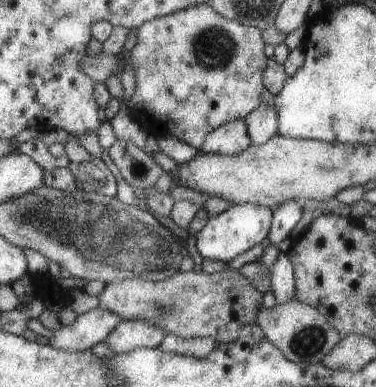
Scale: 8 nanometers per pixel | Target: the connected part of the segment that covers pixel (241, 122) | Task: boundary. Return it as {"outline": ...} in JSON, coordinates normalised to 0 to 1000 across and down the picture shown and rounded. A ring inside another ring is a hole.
{"outline":[[[638,305],[580,328],[553,351],[543,377],[529,388],[548,398],[564,393],[564,398],[633,403],[670,372],[660,323],[652,307]]]}

